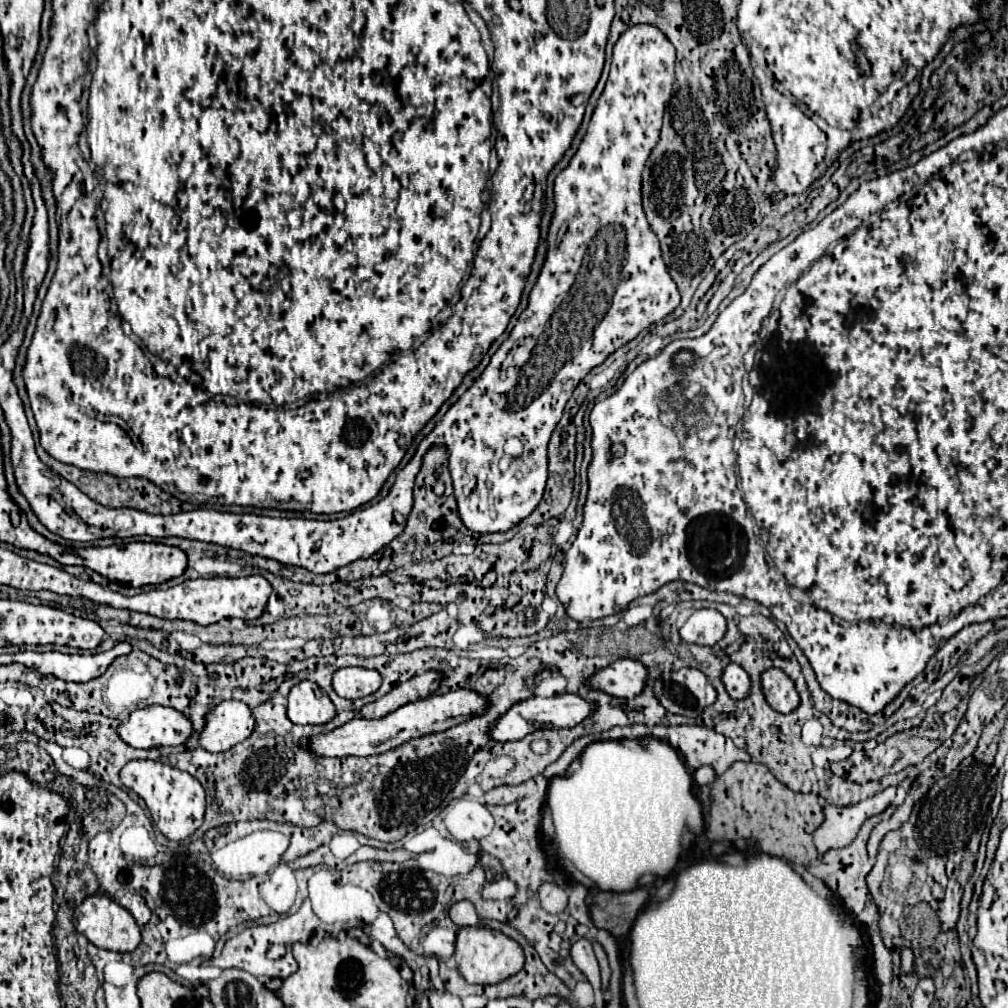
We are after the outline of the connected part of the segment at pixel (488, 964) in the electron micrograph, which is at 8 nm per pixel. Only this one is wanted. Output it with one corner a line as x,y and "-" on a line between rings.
465,926
465,928
459,928
457,932
455,960
457,960
461,976
469,984
497,984
517,974
523,968
525,954
523,954
523,948
515,940
501,934
499,930
491,930
483,926
477,926
477,928

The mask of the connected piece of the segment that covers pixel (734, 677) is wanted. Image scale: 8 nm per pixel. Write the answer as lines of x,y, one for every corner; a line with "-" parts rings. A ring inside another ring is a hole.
729,664
725,666
723,670
723,684
725,684
725,690
727,694
733,698
733,700
741,700
749,694
749,688
751,688
751,682
749,682
749,676
747,672
739,666
739,664

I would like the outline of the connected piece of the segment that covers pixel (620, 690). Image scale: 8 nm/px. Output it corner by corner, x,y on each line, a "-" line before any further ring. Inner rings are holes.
623,658
595,672
587,680
587,686
605,692
613,698
635,698
643,690
645,678
647,678
647,670
641,662

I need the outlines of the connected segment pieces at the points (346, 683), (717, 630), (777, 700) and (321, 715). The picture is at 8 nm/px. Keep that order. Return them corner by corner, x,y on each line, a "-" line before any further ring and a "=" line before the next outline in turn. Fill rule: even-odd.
341,668
333,676
333,688
341,698
357,700
377,692
381,686
381,676
375,670
365,668
=
695,610
689,620
681,626
679,634
681,640
687,644
699,644
699,646
713,646
717,640
725,636
727,624
725,618
717,610
=
769,668
763,672
761,690
765,694
767,704
781,714
787,714
799,706
799,694
795,690
793,680
779,668
=
303,680
291,688
287,718
293,724
325,724
333,718
333,714
333,702
315,682

